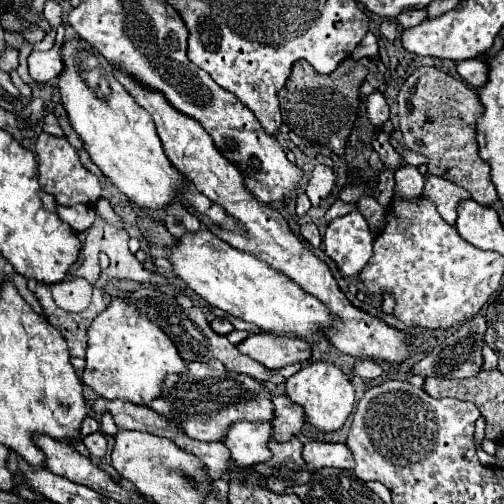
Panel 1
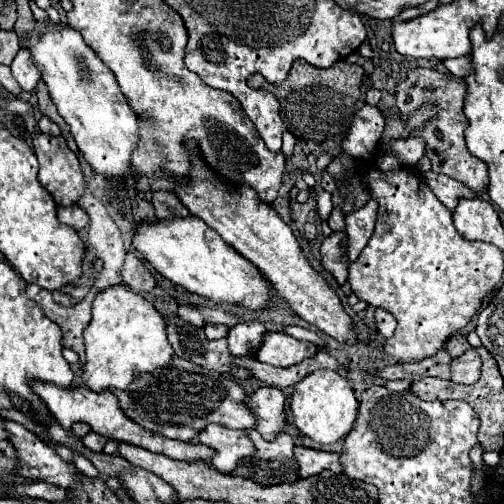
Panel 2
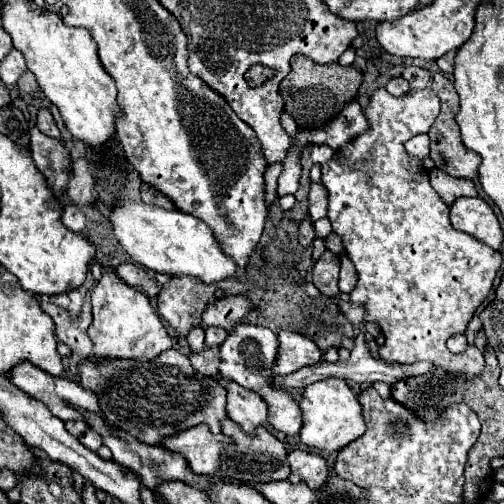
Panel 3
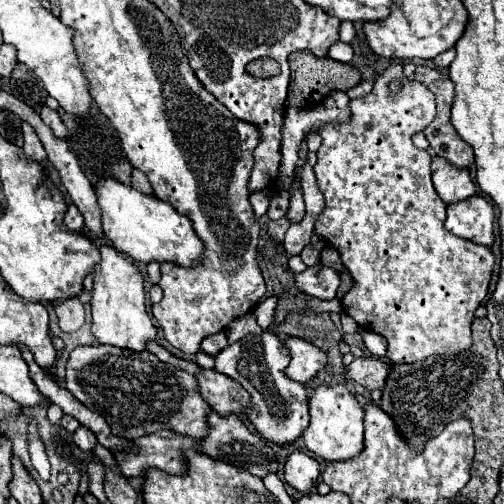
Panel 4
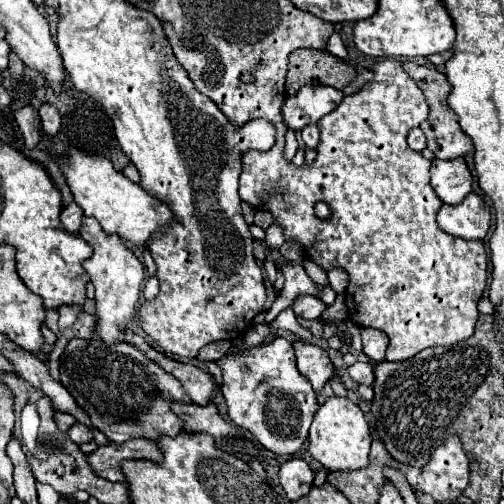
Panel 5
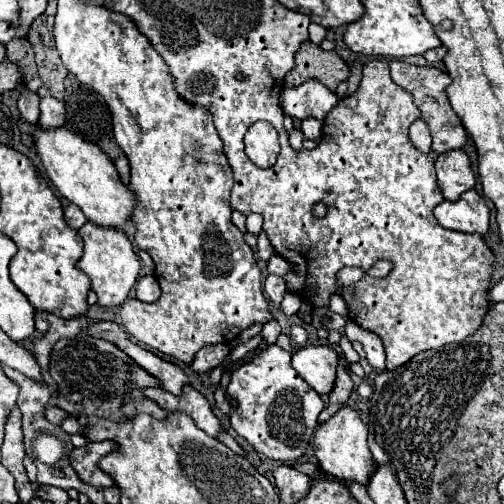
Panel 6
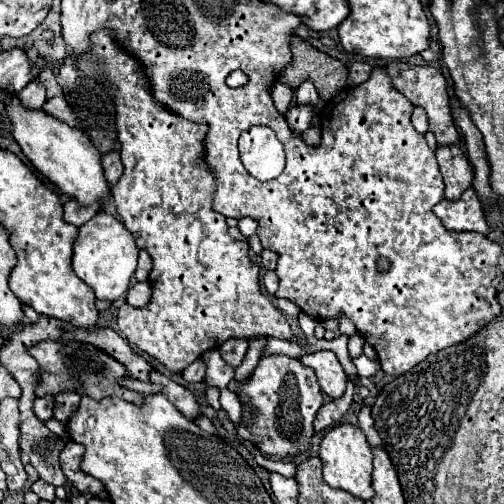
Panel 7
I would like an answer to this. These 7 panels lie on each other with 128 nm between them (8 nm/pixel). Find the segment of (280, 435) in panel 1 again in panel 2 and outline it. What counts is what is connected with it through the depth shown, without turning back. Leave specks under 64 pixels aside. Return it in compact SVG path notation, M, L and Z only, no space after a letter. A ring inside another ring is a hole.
M258 388L256 392L246 394L244 402L248 404L248 408L252 408L252 414L256 416L256 430L264 440L272 440L278 432L282 432L282 426L286 424L286 410L282 392L278 388Z

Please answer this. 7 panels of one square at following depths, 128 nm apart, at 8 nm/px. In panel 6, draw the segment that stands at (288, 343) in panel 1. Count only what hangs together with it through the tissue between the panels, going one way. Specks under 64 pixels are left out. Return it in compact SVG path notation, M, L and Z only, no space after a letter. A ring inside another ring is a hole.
M304 346L292 356L294 370L318 392L330 394L336 380L338 354L328 346Z

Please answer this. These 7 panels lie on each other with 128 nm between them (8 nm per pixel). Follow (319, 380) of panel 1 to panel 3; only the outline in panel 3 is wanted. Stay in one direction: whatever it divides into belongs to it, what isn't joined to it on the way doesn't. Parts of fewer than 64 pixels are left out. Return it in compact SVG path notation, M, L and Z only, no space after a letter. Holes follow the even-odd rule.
M326 378L304 388L304 394L300 398L300 408L304 414L300 440L312 448L326 450L326 452L338 452L344 446L348 446L352 440L360 438L366 430L358 398L348 388L348 384L340 378Z

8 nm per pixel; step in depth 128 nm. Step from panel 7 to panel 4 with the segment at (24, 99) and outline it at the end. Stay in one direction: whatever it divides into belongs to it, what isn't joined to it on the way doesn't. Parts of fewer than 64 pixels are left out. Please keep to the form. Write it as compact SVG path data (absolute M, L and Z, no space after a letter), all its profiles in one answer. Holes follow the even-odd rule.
M22 122L22 134L24 134L24 152L30 160L34 162L46 162L46 152L44 152L44 146L40 142L40 138L36 136L34 128L28 124L28 122Z

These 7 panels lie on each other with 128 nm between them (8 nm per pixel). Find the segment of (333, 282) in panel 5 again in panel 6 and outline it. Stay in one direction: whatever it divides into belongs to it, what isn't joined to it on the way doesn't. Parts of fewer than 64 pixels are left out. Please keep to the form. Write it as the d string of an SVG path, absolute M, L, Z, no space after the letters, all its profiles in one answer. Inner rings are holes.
M342 268L338 272L338 284L340 286L348 286L348 284L358 282L362 276L364 276L364 272L360 268Z

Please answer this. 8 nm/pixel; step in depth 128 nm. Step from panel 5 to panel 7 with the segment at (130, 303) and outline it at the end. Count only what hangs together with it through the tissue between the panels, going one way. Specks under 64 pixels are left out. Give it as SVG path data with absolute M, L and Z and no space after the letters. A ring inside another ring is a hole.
M100 210L92 220L88 220L88 224L82 224L78 228L78 236L74 240L72 268L76 276L94 290L96 298L114 302L124 296L130 288L130 280L136 270L136 260L138 246L134 242L134 236L126 228L124 232L120 232L120 222L104 210Z

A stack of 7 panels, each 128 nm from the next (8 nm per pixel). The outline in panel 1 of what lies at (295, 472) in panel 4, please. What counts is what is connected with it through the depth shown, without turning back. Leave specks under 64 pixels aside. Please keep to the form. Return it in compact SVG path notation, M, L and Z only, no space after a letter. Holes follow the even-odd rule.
M308 442L304 444L302 458L306 460L308 470L318 468L342 468L352 470L354 458L352 452L346 448L346 444L330 444L330 442Z

